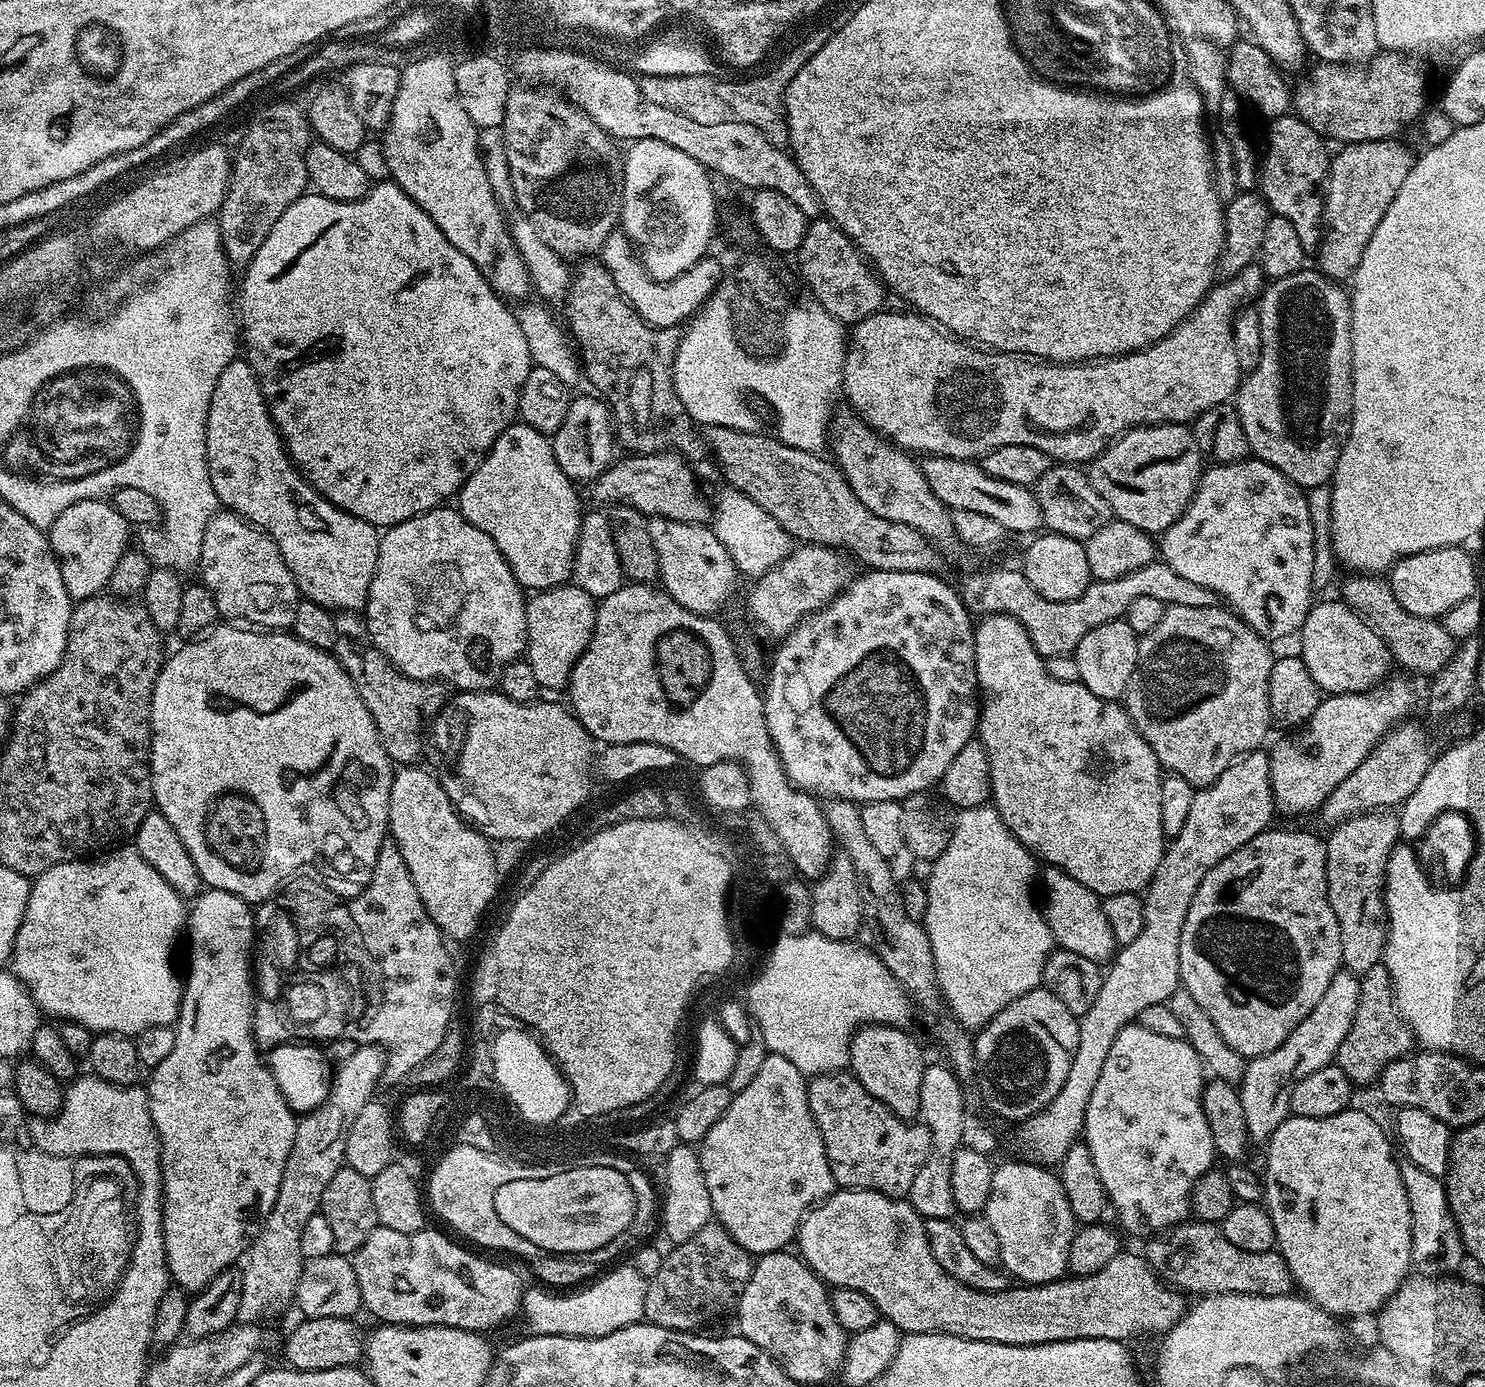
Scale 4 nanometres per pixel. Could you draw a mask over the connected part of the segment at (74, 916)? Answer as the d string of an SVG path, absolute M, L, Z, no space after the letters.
M120 846L104 855L99 858L67 860L65 864L54 866L31 881L30 898L26 902L26 914L22 918L22 926L12 947L10 968L28 987L28 993L45 1017L57 1016L57 1021L60 1022L72 1020L75 1024L86 1026L93 1034L117 1032L135 1038L142 1030L150 1030L150 1026L175 1025L176 1017L180 1014L182 980L181 977L176 977L176 972L172 969L172 947L175 946L179 936L181 939L186 928L186 900L174 891L170 882L162 878L162 874L158 874L158 870L154 870L154 866L147 864L138 855L135 847Z

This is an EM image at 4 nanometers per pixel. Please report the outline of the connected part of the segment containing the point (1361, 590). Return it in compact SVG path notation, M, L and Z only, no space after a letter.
M1379 575L1352 579L1356 580L1348 580L1340 588L1339 595L1343 603L1353 608L1376 631L1378 638L1386 642L1393 661L1399 667L1401 664L1406 671L1413 672L1416 676L1431 678L1438 674L1438 670L1442 670L1442 666L1446 666L1446 662L1450 662L1450 658L1456 653L1458 641L1450 638L1450 634L1446 634L1439 619L1431 620L1418 614L1410 614L1406 606L1402 606L1398 598L1394 598L1387 579Z

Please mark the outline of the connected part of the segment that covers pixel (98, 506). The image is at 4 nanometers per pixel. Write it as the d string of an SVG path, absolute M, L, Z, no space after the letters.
M83 500L58 514L46 535L52 543L56 561L60 563L62 582L66 582L66 590L73 601L101 595L107 589L110 574L114 574L114 566L118 566L118 558L122 558L129 547L128 532L130 526L122 514L104 500Z

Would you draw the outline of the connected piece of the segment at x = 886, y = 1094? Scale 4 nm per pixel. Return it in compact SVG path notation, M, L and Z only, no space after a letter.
M865 1024L856 1029L850 1046L850 1071L878 1102L882 1102L891 1112L903 1120L919 1117L922 1090L922 1076L926 1067L924 1052L920 1044L911 1036L911 1031L891 1028L889 1024Z

